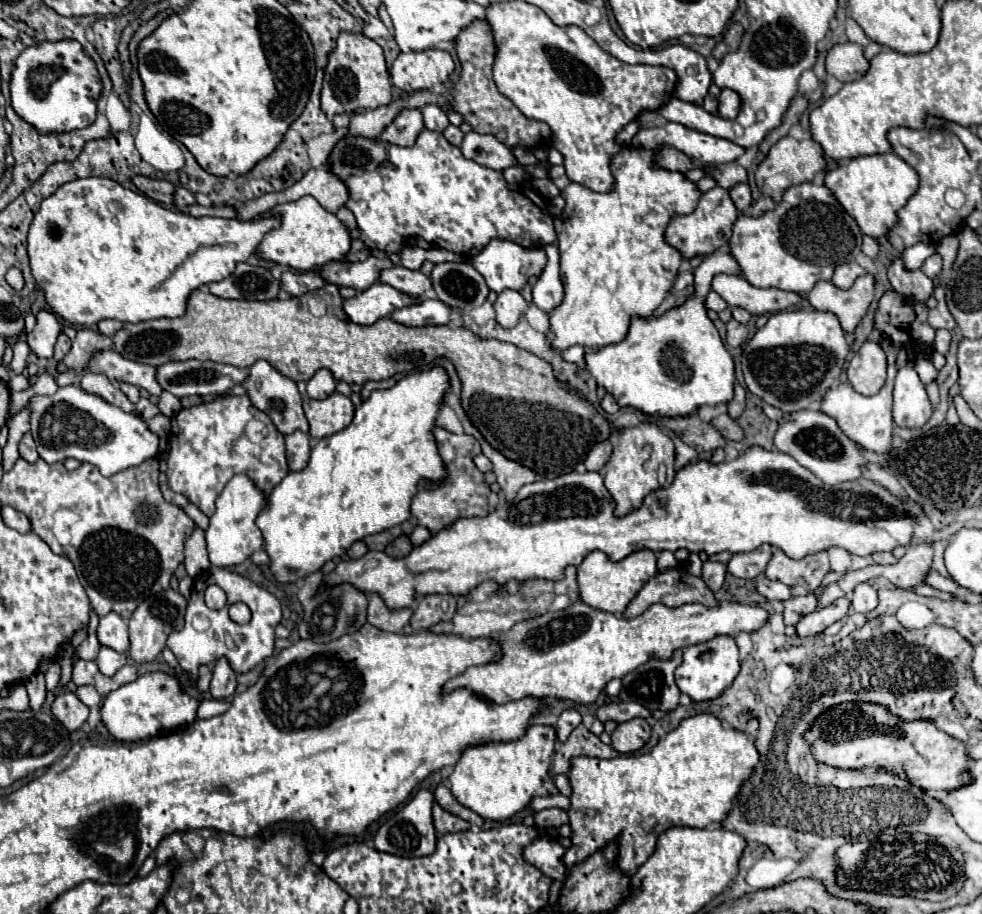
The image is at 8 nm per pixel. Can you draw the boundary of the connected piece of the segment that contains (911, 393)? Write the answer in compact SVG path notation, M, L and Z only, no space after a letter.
M910 367L898 369L893 390L892 417L894 423L906 429L922 427L932 415L932 403L926 395L924 383Z

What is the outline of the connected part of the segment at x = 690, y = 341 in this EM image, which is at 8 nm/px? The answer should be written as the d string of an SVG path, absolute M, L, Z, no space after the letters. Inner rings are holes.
M716 251L702 259L696 267L696 293L676 309L670 309L656 319L634 317L626 339L618 345L608 345L598 351L586 353L586 369L614 395L620 407L632 405L634 409L660 415L660 417L686 417L696 413L702 405L726 405L734 397L734 359L722 343L714 323L706 315L704 297L708 295L708 281L716 273L740 273L740 267L730 251Z

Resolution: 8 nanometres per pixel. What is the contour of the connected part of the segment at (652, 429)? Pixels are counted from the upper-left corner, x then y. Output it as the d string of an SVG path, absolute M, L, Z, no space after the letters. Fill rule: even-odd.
M642 423L638 427L630 427L630 429L622 431L618 443L614 445L612 457L604 467L606 469L604 485L616 501L616 509L614 509L616 517L624 517L630 511L638 509L642 505L644 497L660 487L660 483L658 483L660 463L664 463L668 469L666 483L672 483L672 477L674 477L674 443L668 435L664 435L658 429L658 425Z

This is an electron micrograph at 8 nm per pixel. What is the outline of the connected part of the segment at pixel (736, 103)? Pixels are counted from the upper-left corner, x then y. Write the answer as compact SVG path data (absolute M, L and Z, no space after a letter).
M722 89L720 103L718 103L718 115L722 119L734 119L738 111L740 111L740 97L730 89Z

